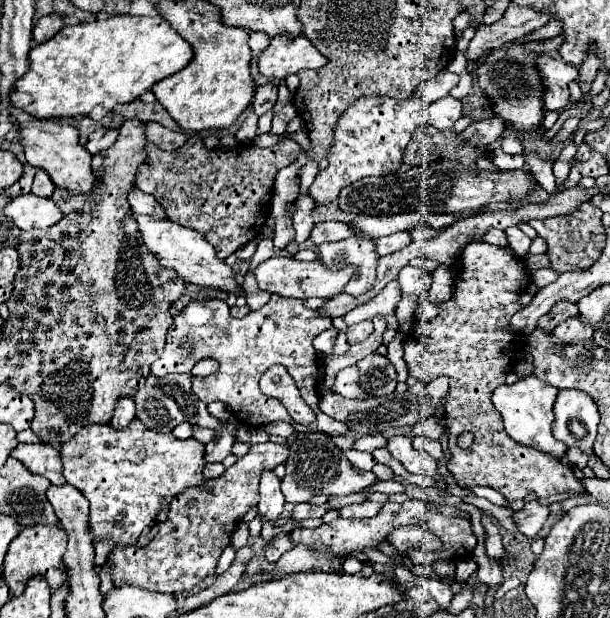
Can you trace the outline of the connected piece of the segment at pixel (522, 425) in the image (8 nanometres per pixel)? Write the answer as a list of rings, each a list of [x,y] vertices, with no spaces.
[[[528,375],[524,379],[518,379],[512,385],[506,385],[506,383],[500,385],[492,393],[492,403],[500,411],[500,415],[504,419],[504,429],[512,439],[516,439],[518,443],[536,447],[536,449],[540,449],[548,455],[558,457],[558,459],[564,459],[566,447],[564,447],[564,443],[560,443],[552,437],[552,429],[550,429],[550,425],[552,425],[552,405],[554,405],[556,393],[558,393],[556,387],[536,379],[534,375]]]

